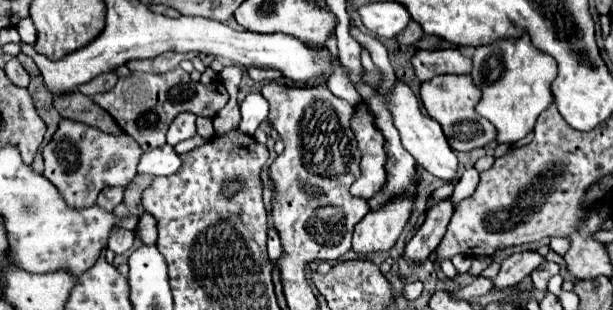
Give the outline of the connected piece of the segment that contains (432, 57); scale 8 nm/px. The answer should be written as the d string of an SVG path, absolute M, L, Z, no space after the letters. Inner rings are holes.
M456 48L446 50L418 50L412 58L412 66L420 82L426 82L440 74L470 74L472 60L464 58Z

